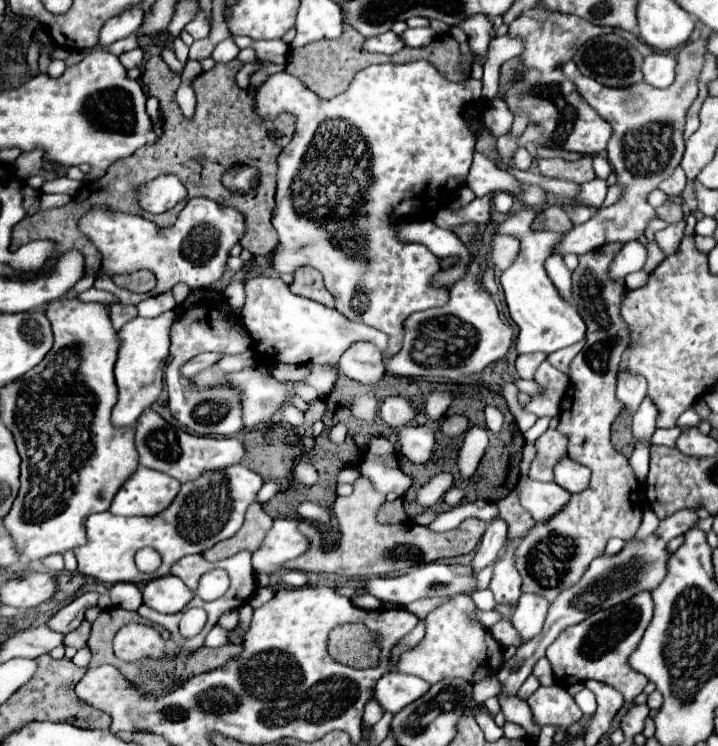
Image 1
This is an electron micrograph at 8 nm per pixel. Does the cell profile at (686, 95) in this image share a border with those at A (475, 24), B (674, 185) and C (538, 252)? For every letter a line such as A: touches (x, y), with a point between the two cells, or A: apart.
A: apart
B: touches (669, 176)
C: touches (560, 242)

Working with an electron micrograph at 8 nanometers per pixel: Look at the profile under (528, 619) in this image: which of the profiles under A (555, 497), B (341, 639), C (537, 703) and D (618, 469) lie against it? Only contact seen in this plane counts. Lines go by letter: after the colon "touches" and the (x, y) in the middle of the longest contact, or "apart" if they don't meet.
A: apart
B: apart
C: apart
D: touches (537, 595)

